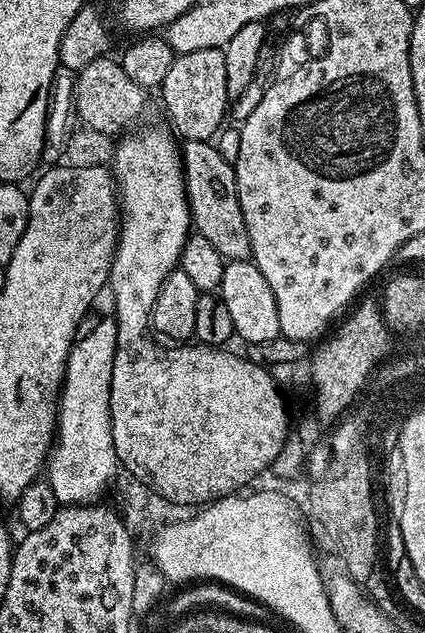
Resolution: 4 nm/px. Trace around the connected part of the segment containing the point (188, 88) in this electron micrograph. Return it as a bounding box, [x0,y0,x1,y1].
[161,48,229,140]

